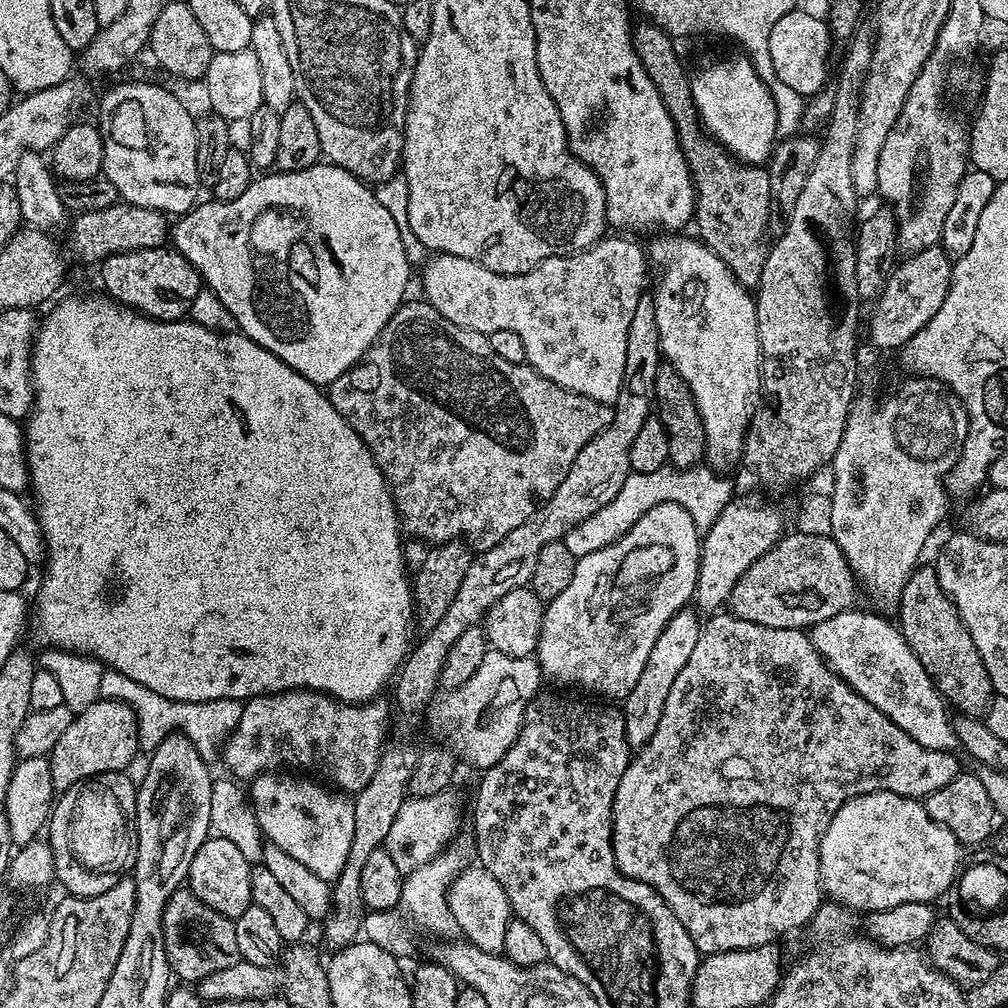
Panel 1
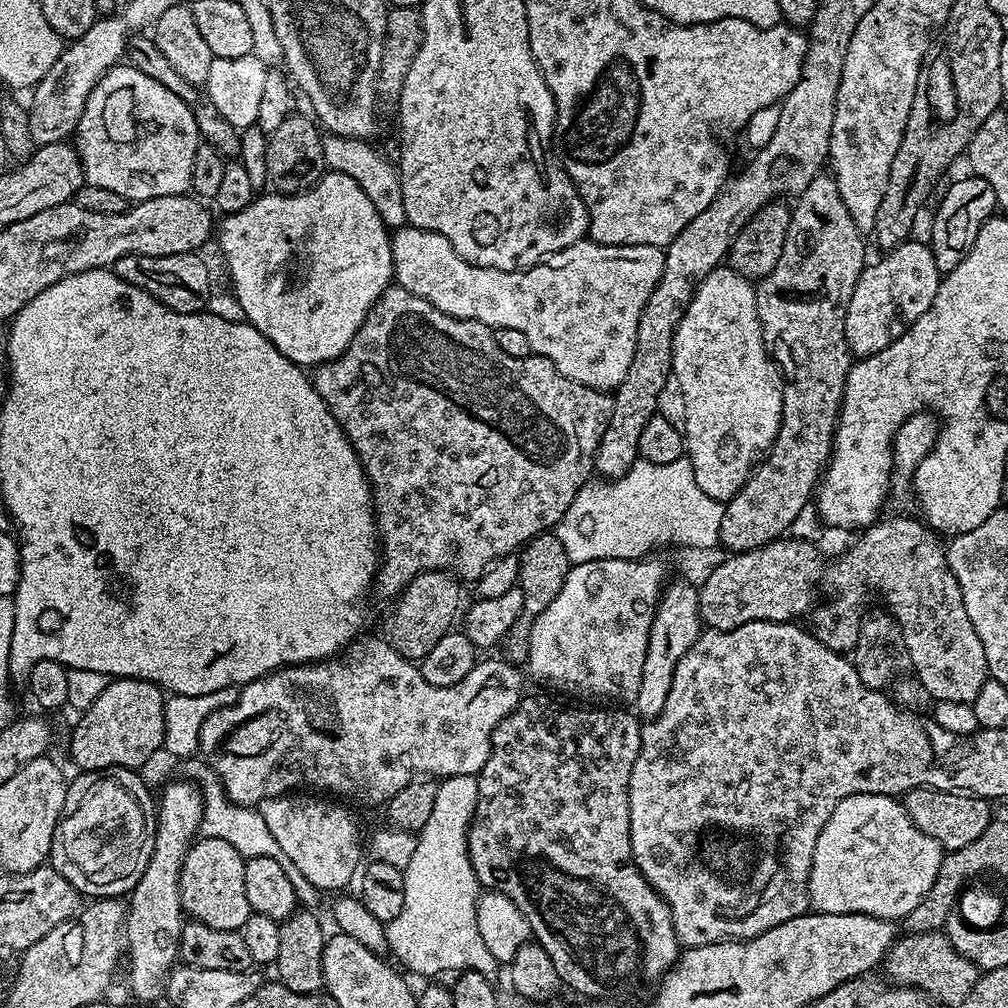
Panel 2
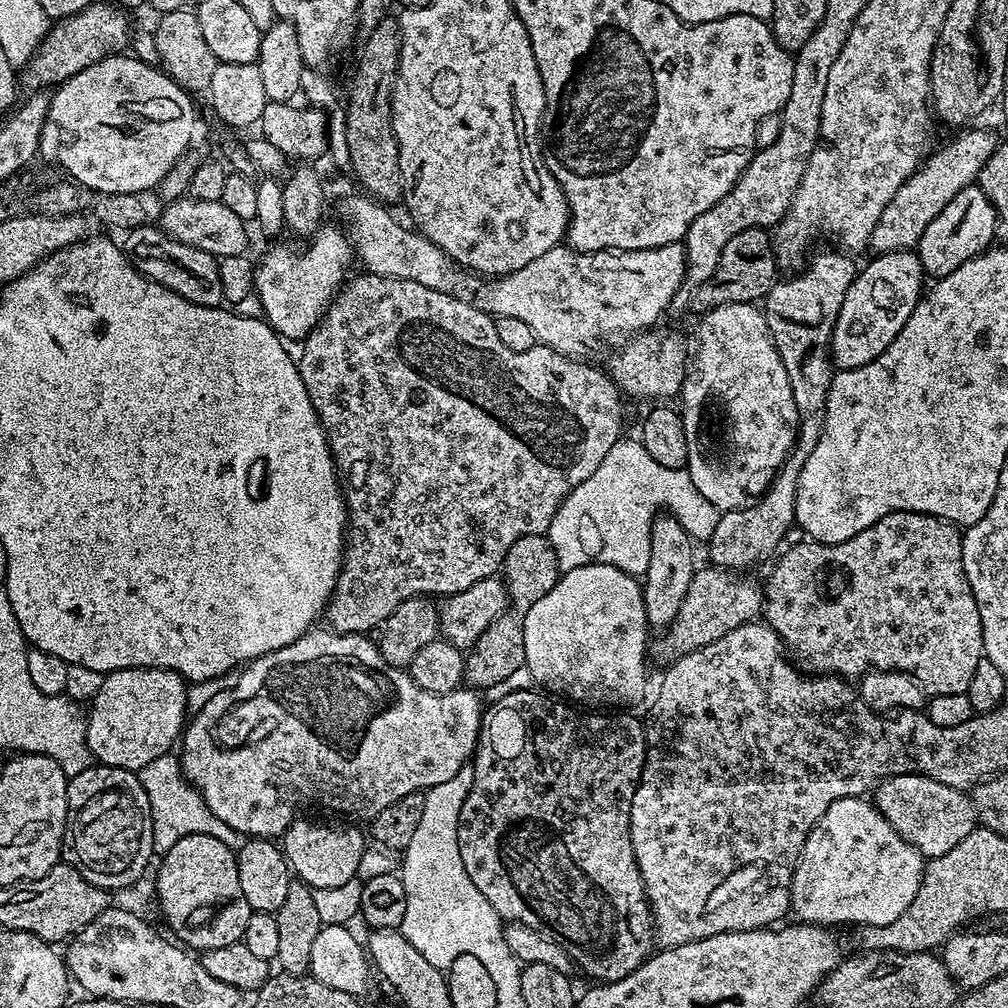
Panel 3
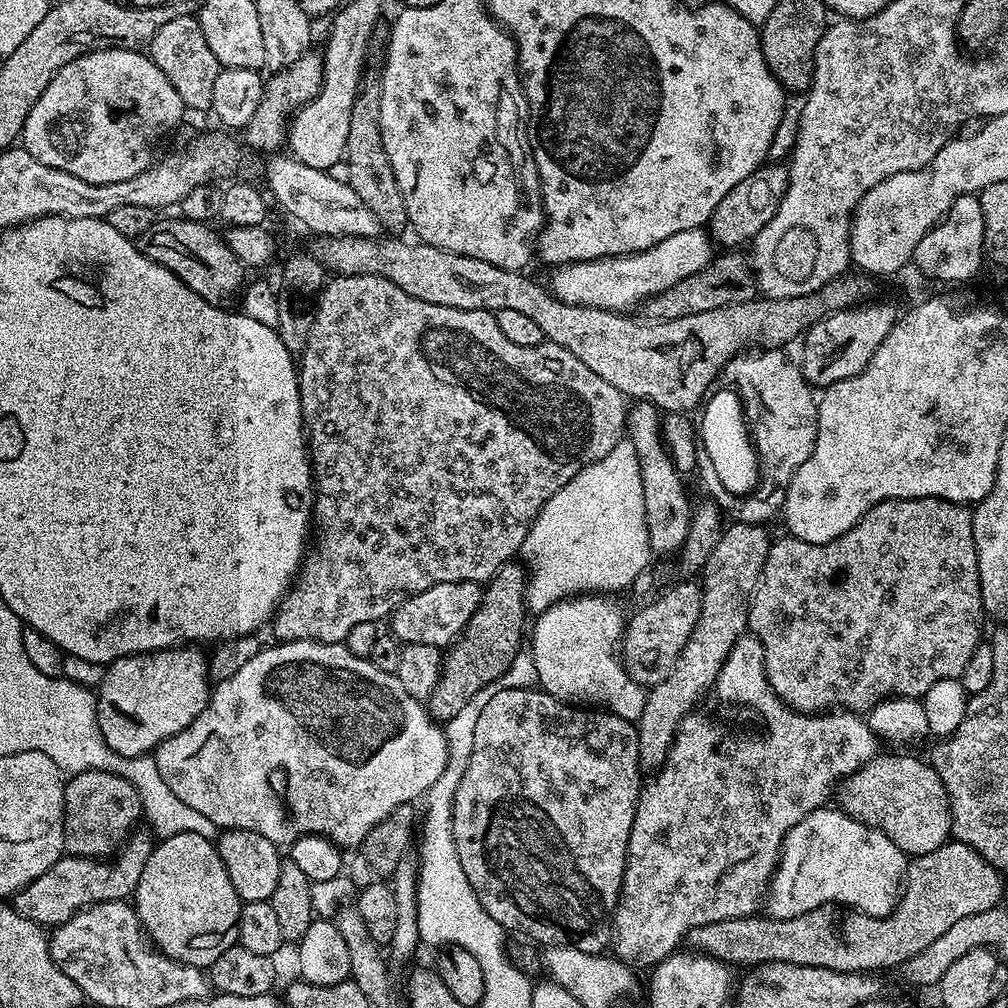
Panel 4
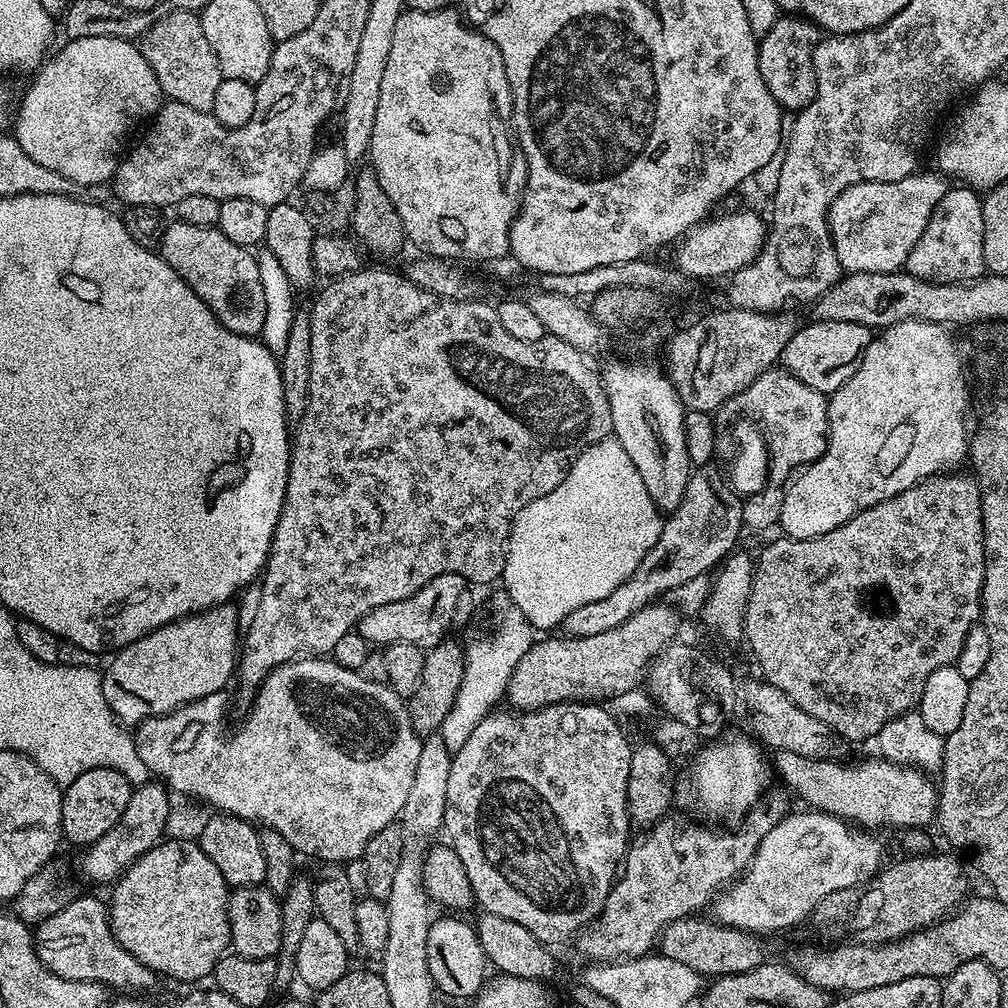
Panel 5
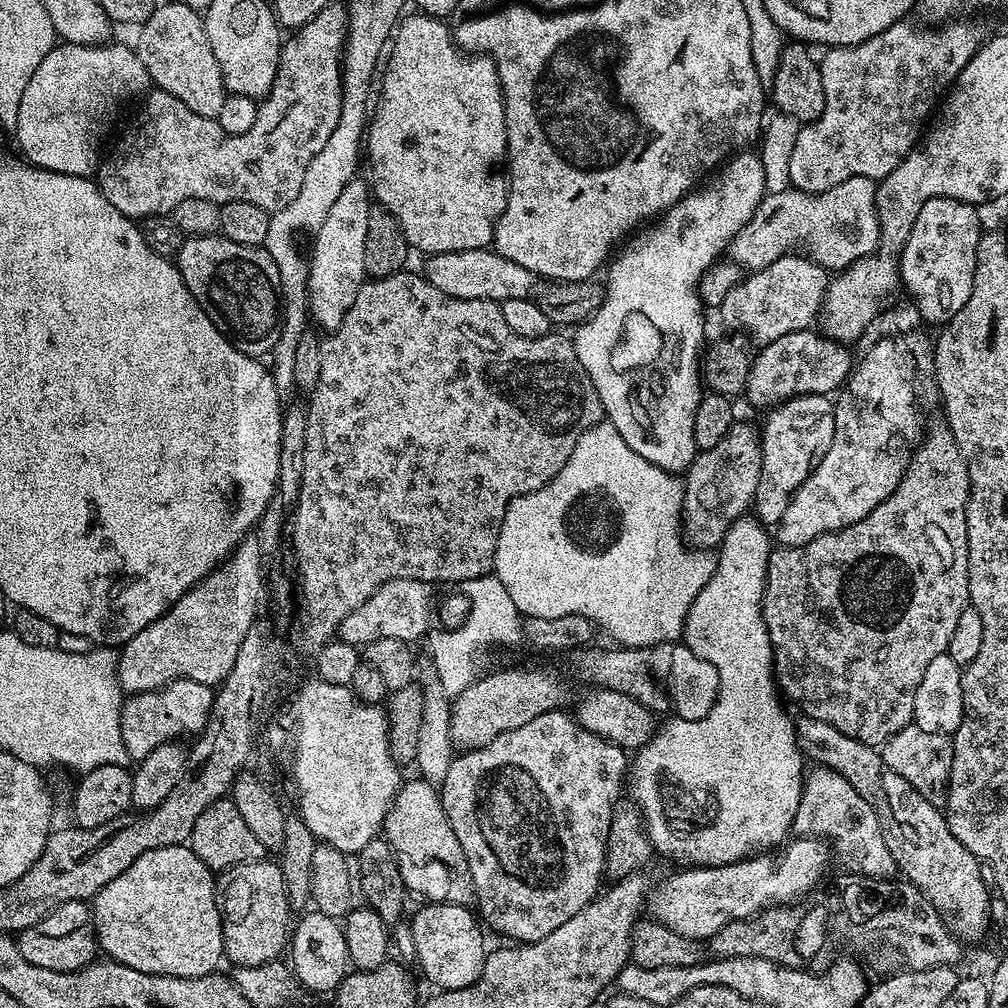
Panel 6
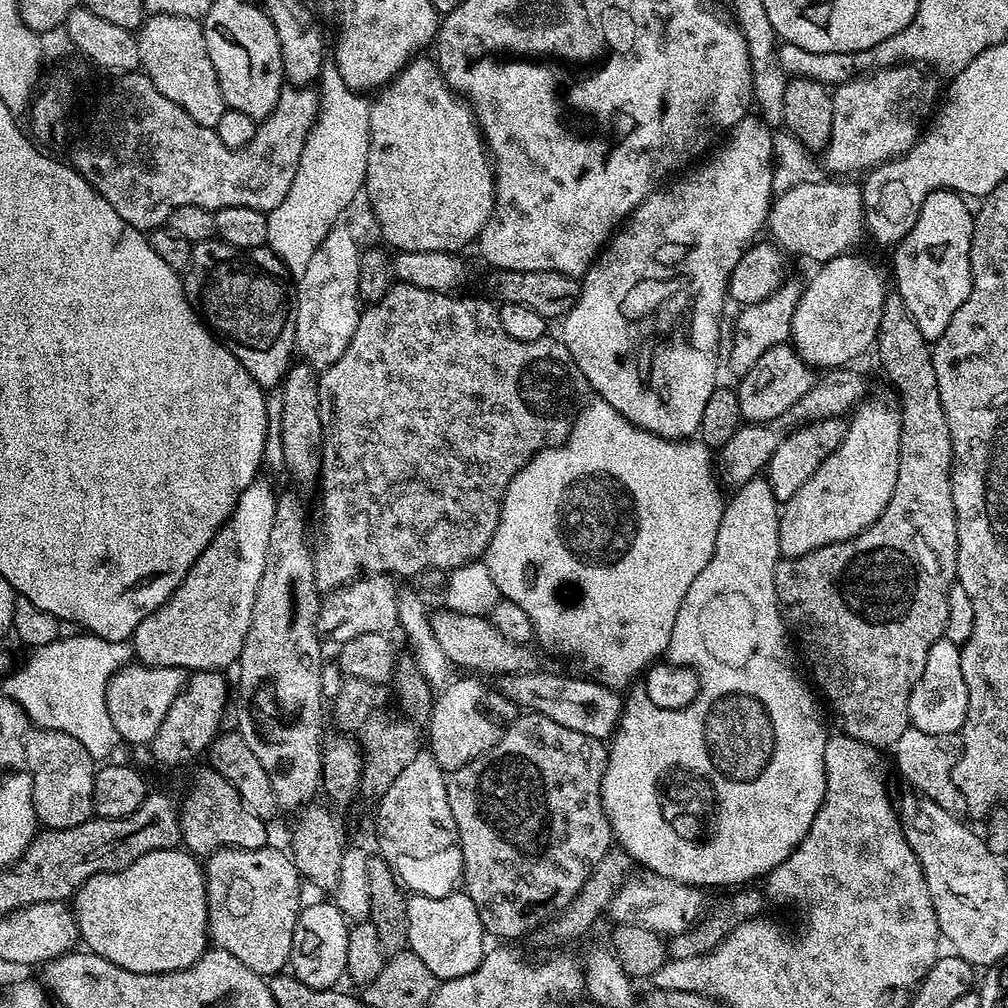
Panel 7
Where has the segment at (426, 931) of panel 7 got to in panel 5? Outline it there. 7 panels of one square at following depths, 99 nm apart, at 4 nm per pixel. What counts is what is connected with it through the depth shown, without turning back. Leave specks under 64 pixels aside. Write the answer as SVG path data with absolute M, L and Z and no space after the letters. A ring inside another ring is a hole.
M457 915L444 916L441 920L433 919L428 925L428 937L426 938L426 958L428 969L432 975L432 983L440 988L448 996L456 1000L464 1000L475 997L476 993L484 987L486 977L484 971L489 971L490 963L484 956L482 942L479 941L477 929L467 924L464 920L458 920Z

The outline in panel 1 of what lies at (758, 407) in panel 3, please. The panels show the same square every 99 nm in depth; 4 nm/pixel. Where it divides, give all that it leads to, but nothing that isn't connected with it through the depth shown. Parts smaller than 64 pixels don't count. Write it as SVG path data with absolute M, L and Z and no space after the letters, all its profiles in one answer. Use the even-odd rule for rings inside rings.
M656 234L652 245L647 245L646 255L653 265L664 264L660 285L654 291L656 321L660 335L660 351L663 359L690 386L698 414L702 418L704 431L704 460L713 472L721 474L735 469L744 452L744 440L748 436L748 423L758 404L762 392L760 370L760 339L758 318L753 293L743 288L734 274L699 239L684 236L688 234Z

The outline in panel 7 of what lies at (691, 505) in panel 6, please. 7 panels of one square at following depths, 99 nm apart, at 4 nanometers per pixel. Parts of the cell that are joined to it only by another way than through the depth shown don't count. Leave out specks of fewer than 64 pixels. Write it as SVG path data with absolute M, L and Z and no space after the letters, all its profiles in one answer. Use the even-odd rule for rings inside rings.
M832 370L821 375L812 388L806 390L806 394L802 394L802 398L794 402L794 406L790 406L786 414L778 414L778 418L770 422L741 423L734 438L730 438L730 442L726 442L715 453L714 472L719 483L724 486L729 484L729 489L735 490L740 485L757 479L767 469L776 447L792 433L793 428L814 420L831 420L851 413L856 405L865 399L866 393L864 393L863 378L856 372L848 371L852 370Z

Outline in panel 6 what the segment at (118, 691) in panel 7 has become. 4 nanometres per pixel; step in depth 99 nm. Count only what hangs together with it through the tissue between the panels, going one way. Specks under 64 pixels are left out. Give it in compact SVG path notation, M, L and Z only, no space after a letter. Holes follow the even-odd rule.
M175 680L156 692L129 695L120 706L122 742L133 761L144 760L158 746L179 741L187 732L200 733L212 709L213 689L202 682Z

